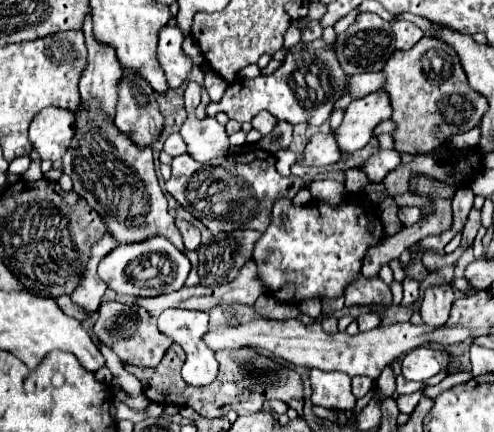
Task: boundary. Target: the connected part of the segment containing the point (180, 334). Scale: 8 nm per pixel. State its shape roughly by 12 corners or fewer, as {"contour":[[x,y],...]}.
{"contour":[[168,308],[158,330],[184,348],[182,378],[206,386],[218,374],[204,344],[208,314]]}

